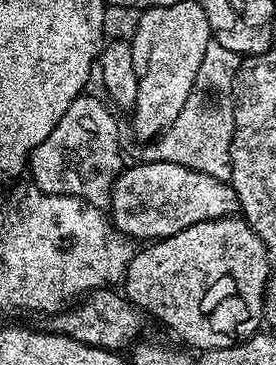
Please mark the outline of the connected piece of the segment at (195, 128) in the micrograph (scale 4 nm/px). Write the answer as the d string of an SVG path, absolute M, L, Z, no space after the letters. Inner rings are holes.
M195 90L184 102L184 108L173 124L157 138L145 143L139 156L143 162L180 164L189 170L204 172L221 182L231 178L231 141L234 138L234 115L231 111L216 108Z

